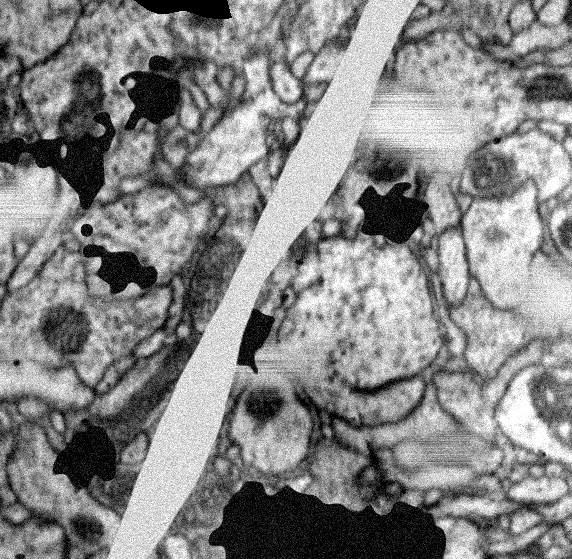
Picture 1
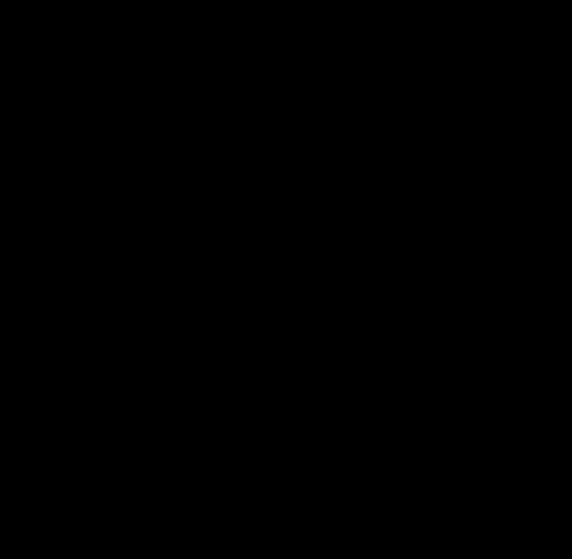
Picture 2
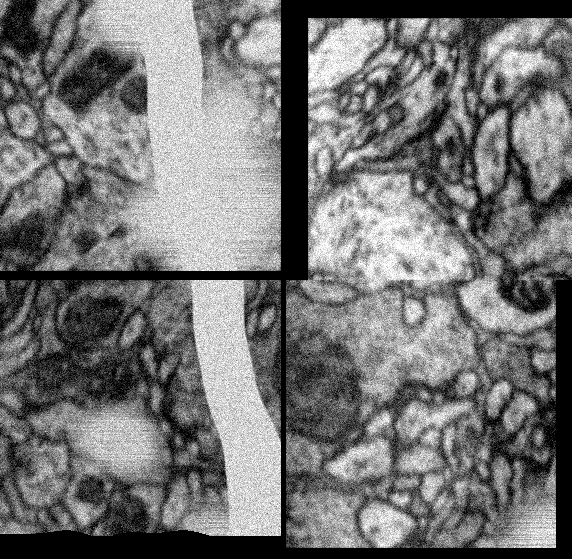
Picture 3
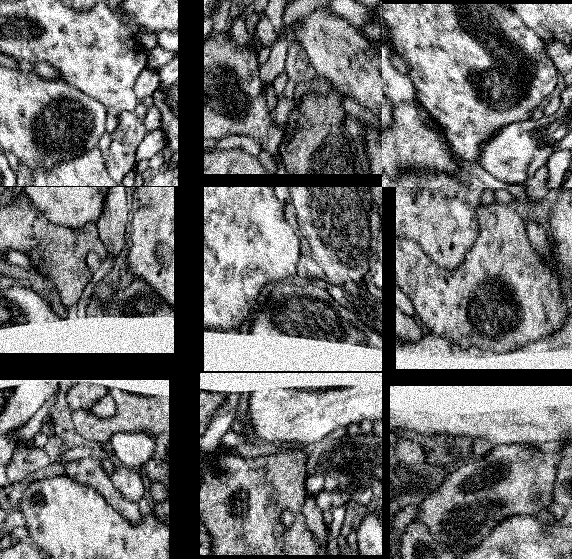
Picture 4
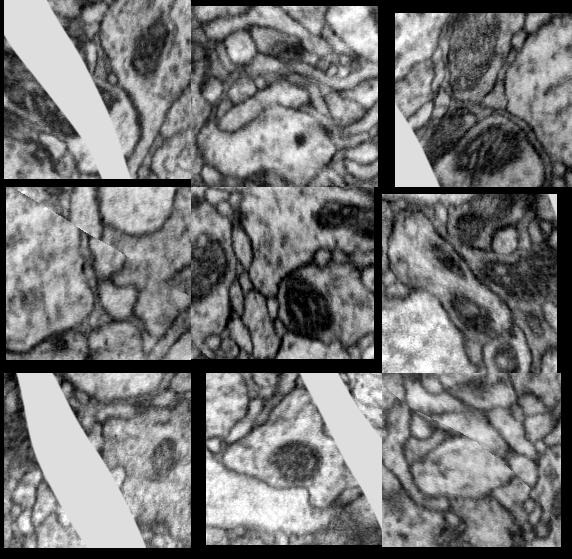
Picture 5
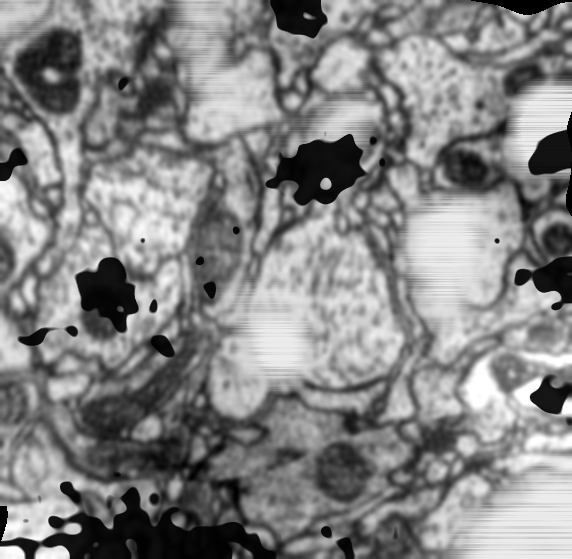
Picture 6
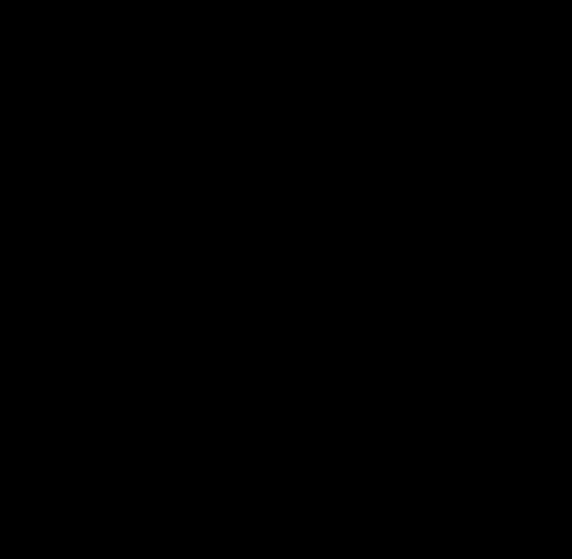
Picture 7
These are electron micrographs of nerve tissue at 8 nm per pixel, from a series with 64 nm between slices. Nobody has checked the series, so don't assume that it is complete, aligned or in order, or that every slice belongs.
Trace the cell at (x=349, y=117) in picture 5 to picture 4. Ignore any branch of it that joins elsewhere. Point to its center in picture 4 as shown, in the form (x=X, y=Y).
(x=27, y=459)

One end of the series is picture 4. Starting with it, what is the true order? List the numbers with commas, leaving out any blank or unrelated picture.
4, 5, 1, 6, 3

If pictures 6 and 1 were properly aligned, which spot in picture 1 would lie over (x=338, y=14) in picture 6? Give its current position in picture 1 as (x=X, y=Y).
(x=338, y=1)

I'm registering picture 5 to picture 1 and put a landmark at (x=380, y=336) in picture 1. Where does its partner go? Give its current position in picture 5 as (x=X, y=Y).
(x=32, y=300)

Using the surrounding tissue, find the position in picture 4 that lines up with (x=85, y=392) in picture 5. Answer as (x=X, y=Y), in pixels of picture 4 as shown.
(x=331, y=430)

